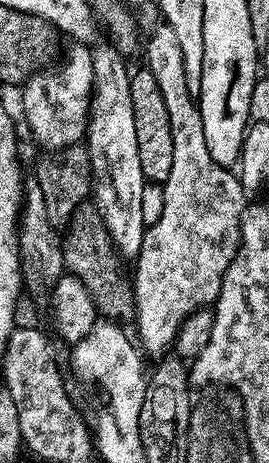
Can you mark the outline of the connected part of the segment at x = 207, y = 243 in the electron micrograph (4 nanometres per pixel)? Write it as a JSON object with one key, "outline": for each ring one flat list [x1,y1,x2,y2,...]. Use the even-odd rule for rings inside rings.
{"outline":[[160,22,160,27,151,35,151,40,146,40,145,55,147,51,146,70,153,73,153,77,157,77,157,86,161,88,161,97,165,97,165,109,169,109,169,121,173,129,173,170,169,173,169,181,162,184,164,193,164,208,161,212,160,220,156,224,148,226,141,241,140,253,138,258,134,260,135,279,133,278,133,290,135,292,135,317,134,326,139,326,138,342,141,344,142,350,148,356,162,356,163,350,170,348,174,344,176,335,183,325,183,320,194,311,207,309,218,300,219,295,223,291,223,278,227,276,229,265,235,260,235,255,239,252,239,225,243,222,243,208,245,206,245,194,242,185,239,183,238,174,234,170,217,165,217,161,213,161,213,157,209,157,209,148,205,146,205,129,201,125,201,113,196,96,193,94,193,85,185,77,185,57,181,57,181,44,177,41,177,37,173,33,173,29,167,22]]}

